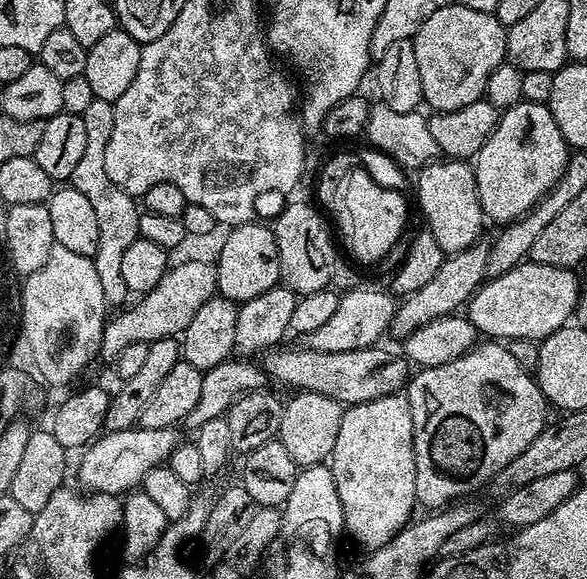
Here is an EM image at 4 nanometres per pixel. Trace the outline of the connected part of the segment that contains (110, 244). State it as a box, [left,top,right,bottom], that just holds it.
[73,99,141,306]

